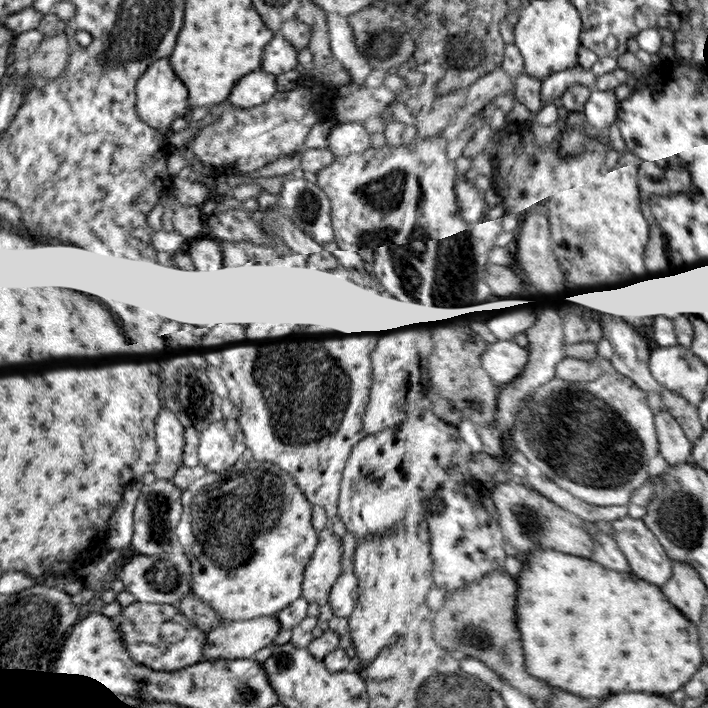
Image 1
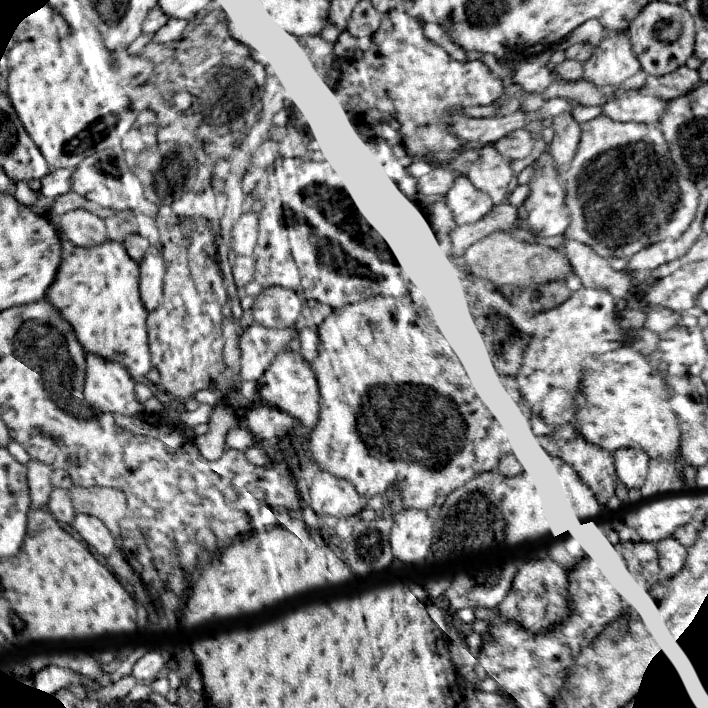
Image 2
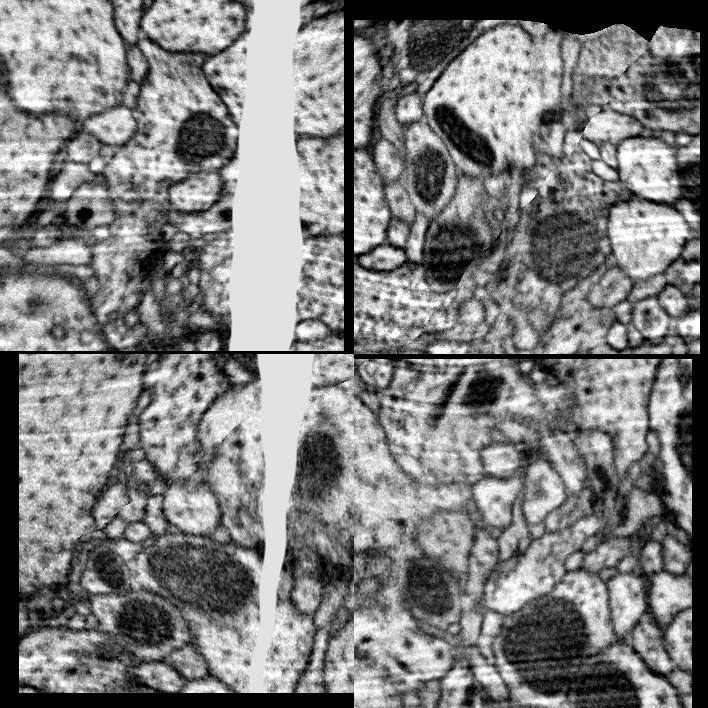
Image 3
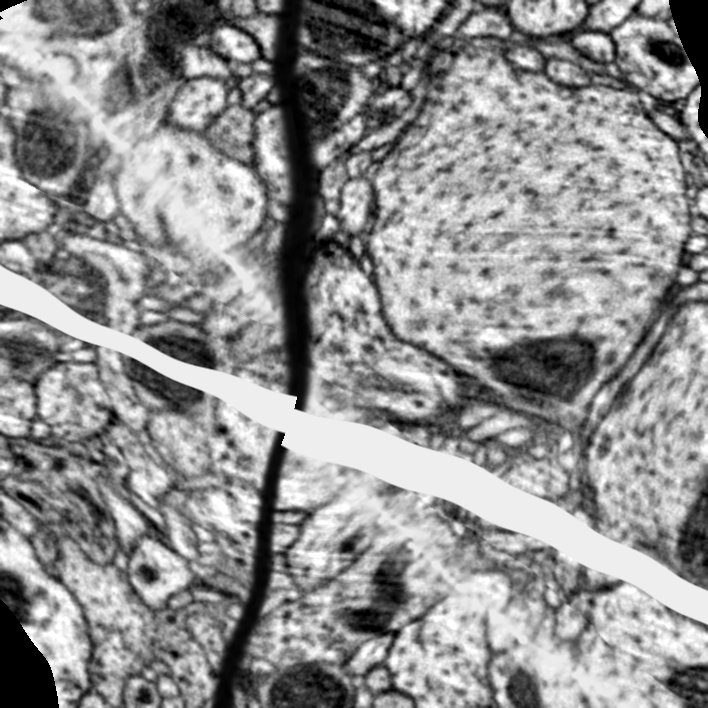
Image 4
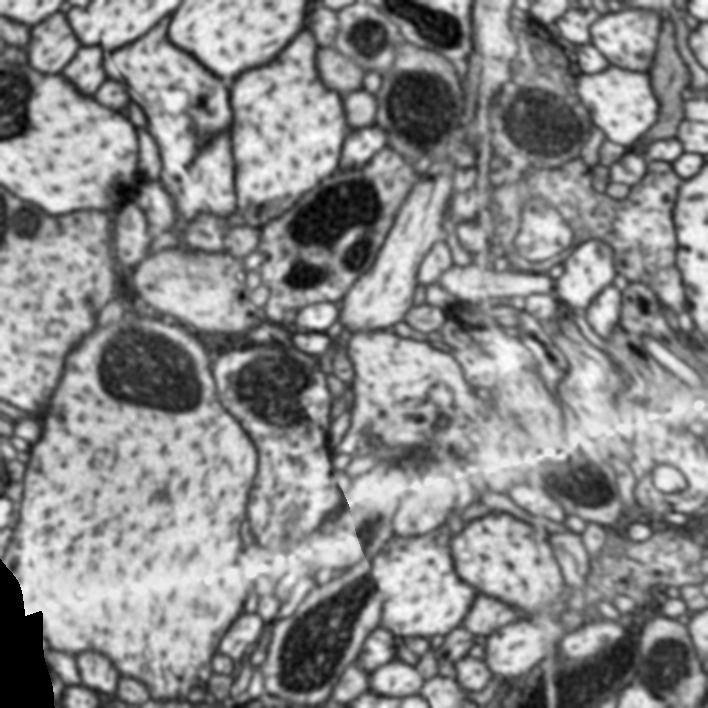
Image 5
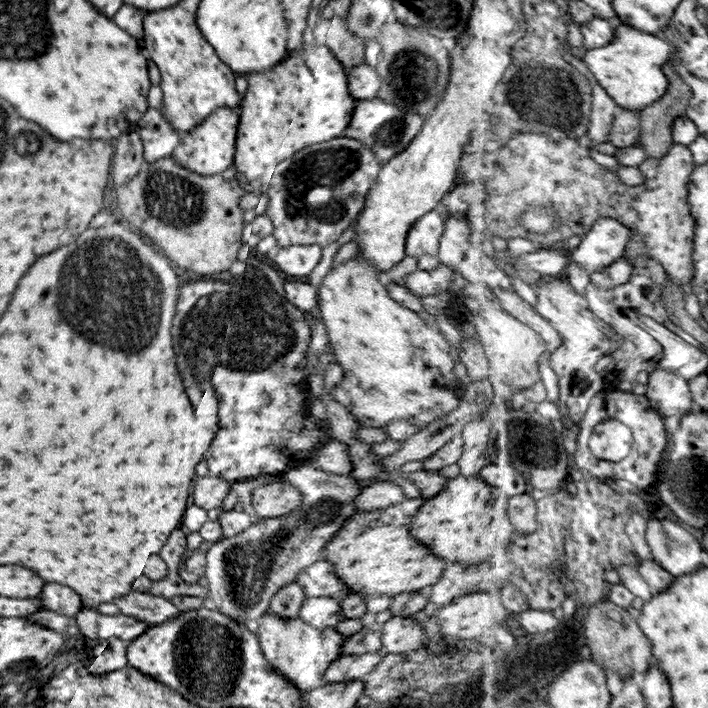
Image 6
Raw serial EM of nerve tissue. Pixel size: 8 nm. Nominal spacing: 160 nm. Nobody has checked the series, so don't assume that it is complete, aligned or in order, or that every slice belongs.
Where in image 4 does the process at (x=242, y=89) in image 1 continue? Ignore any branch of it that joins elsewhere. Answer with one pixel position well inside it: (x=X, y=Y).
(x=371, y=654)

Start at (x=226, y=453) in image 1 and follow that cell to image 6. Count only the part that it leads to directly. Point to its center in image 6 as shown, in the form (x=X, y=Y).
(x=275, y=498)

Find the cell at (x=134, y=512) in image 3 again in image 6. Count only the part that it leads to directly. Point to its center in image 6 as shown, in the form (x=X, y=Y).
(x=209, y=492)

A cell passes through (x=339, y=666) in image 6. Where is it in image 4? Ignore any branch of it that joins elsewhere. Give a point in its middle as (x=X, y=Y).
(x=237, y=46)

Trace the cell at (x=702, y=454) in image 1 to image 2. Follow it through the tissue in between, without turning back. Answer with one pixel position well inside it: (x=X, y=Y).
(x=682, y=80)

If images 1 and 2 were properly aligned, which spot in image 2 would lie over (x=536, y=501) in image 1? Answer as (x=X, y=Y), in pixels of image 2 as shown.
(x=666, y=277)

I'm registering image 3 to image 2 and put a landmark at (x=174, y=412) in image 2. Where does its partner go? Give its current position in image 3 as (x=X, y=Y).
(x=188, y=269)

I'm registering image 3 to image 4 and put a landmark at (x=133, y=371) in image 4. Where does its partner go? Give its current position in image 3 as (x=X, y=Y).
(x=465, y=597)

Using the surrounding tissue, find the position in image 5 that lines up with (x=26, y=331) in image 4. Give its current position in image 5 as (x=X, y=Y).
(x=697, y=541)

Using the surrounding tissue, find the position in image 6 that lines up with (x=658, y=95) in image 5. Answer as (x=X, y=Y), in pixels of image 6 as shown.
(x=669, y=71)

